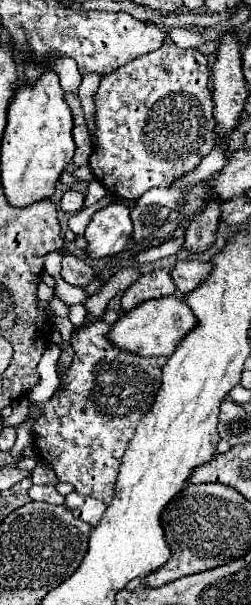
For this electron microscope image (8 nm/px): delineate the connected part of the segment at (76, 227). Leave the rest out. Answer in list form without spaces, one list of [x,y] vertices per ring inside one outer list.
[[[104,197],[97,203],[85,208],[85,210],[81,210],[81,212],[73,214],[73,216],[69,218],[69,228],[71,228],[77,236],[81,236],[81,234],[83,234],[83,230],[85,230],[85,226],[87,226],[91,221],[93,214],[95,214],[95,212],[100,208],[103,208],[114,201],[113,197]]]

